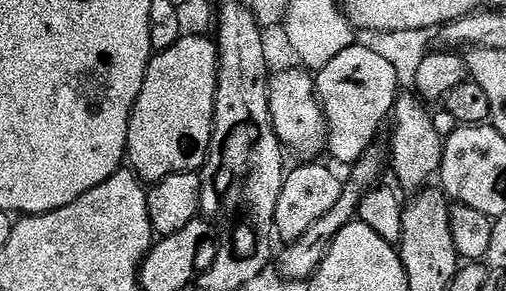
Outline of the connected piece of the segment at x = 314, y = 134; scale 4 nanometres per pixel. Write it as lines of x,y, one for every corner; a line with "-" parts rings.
295,67
275,72
269,78
270,114
278,140
287,150
295,149
299,158
314,159
318,152
327,148
326,115
322,111
322,102
318,99
316,81
309,72

